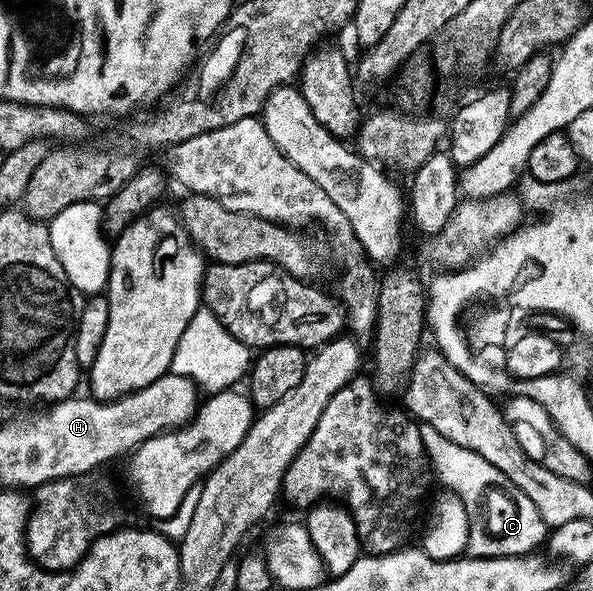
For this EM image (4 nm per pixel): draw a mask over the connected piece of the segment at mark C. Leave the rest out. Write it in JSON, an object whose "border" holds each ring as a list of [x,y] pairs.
{"border":[[[433,448],[430,457],[435,468],[439,472],[441,469],[445,473],[443,488],[447,492],[456,493],[464,500],[468,520],[467,556],[522,557],[526,553],[539,550],[546,541],[546,526],[542,515],[538,515],[538,507],[534,507],[534,503],[530,503],[530,495],[522,495],[522,491],[518,491],[518,487],[514,487],[514,483],[510,483],[510,479],[506,479],[506,475],[502,475],[498,471],[498,467],[486,463],[486,459],[482,459],[482,455],[469,449],[462,449],[459,452],[444,449]]]}

